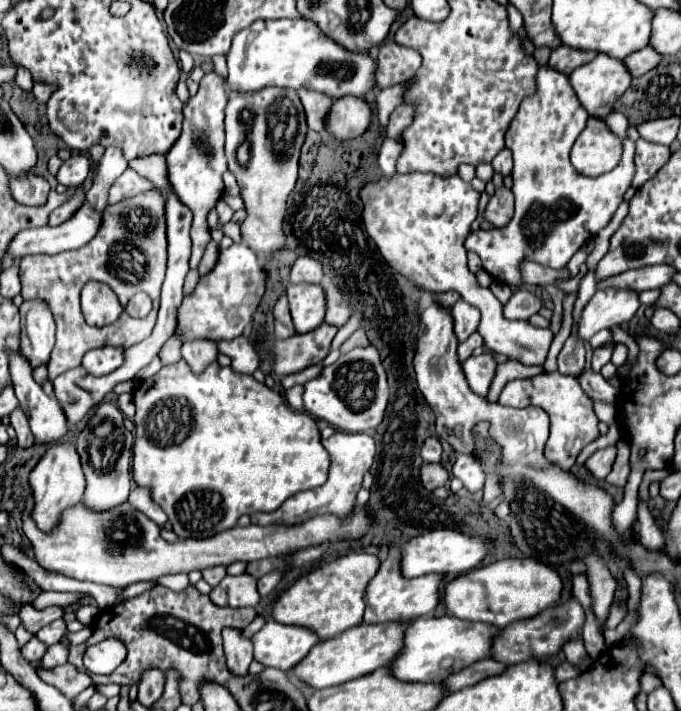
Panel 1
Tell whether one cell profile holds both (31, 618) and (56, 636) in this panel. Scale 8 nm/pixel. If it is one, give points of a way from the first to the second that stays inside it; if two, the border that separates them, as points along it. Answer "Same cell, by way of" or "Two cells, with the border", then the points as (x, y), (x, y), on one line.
Two cells, with the border (36, 635), (44, 626), (47, 626), (48, 624), (51, 624), (52, 622), (55, 622), (56, 620), (63, 618)

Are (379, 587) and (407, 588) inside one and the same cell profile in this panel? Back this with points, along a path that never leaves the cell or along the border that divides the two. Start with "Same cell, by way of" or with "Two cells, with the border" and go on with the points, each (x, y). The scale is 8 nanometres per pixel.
Same cell, by way of (389, 589), (404, 596)

